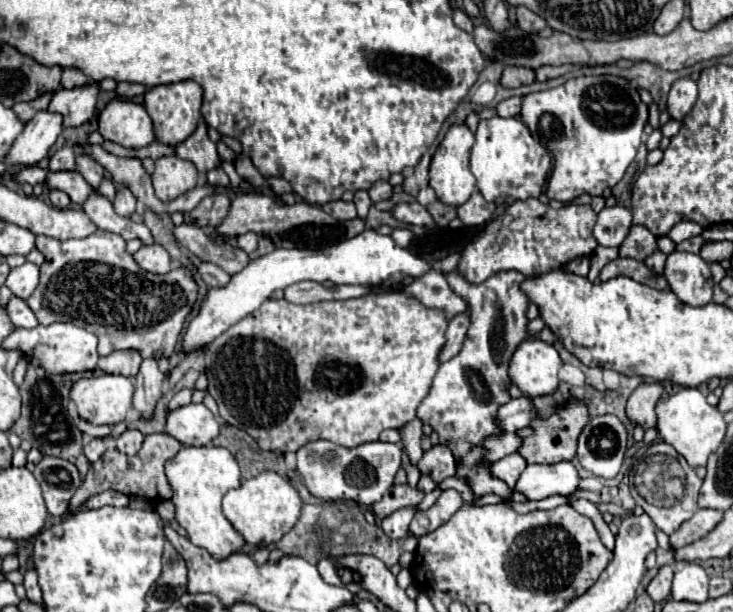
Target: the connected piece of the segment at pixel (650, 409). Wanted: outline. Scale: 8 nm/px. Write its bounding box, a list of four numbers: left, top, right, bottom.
[626,382,664,430]

